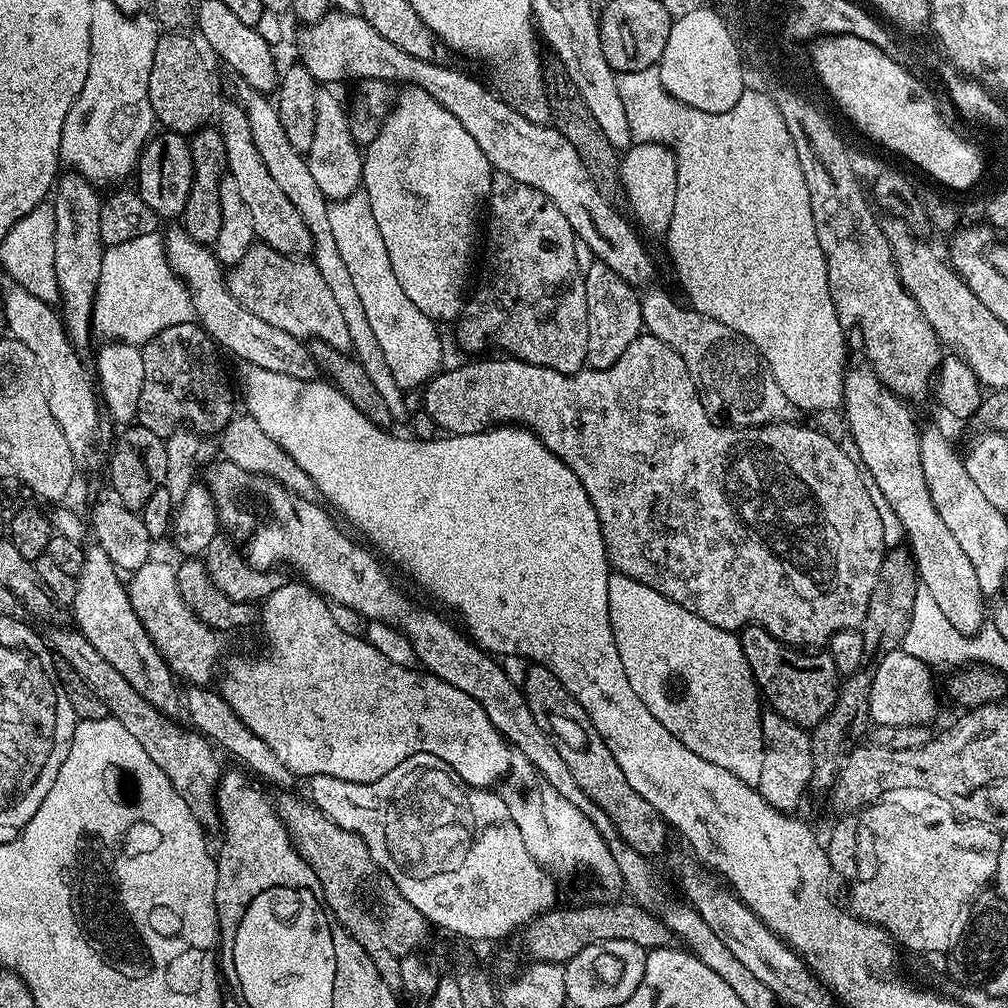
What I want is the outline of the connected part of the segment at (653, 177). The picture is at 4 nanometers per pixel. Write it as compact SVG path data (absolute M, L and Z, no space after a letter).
M633 143L632 147L623 153L620 161L620 181L624 183L626 204L632 207L631 219L645 233L648 231L652 236L663 237L670 226L670 218L674 218L674 202L678 190L675 152L664 144Z

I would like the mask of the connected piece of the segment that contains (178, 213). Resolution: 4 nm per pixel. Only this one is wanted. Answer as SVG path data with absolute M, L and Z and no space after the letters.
M161 131L149 139L134 172L135 187L154 214L172 222L183 217L192 189L192 146L187 135Z

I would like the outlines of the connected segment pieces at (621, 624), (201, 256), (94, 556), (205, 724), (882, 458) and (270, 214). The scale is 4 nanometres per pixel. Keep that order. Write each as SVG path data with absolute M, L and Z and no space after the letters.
M609 575L608 605L622 670L626 670L634 694L646 704L646 710L650 710L674 738L694 750L698 758L706 758L706 762L730 770L734 778L742 778L742 782L756 786L762 769L762 697L746 662L746 654L742 654L739 635L710 626L710 622L698 614L678 606L678 602L670 602L670 598L662 598L658 590L650 590L650 586L642 586L642 582L634 582L629 576Z
M174 224L169 228L171 229L167 234L164 234L168 263L184 280L192 297L193 311L209 337L219 347L221 345L244 359L245 363L262 366L263 369L272 370L274 373L290 374L291 377L299 380L315 379L318 370L306 346L304 350L305 343L288 331L264 322L252 311L245 310L230 295L223 267L213 251L205 245L194 242L181 225Z
M99 546L90 547L85 551L82 570L78 577L78 587L75 598L70 605L70 612L76 615L75 627L154 706L164 715L173 718L179 717L182 712L182 692L176 689L177 681L174 679L168 664L160 657L160 652L154 642L146 634L138 614L134 614L132 603L128 598L125 581L122 579L114 562L110 562L110 554Z
M192 686L186 692L186 714L188 712L193 724L191 724L200 734L210 739L215 745L219 744L232 751L248 766L254 773L268 780L276 786L282 786L288 790L296 777L288 767L283 766L278 759L278 754L258 738L256 734L236 714L232 707L224 701L223 695L219 691L211 692L213 689L208 686Z
M849 367L845 371L842 401L842 413L848 419L848 432L860 451L859 463L878 495L894 506L894 514L898 514L898 522L902 524L904 540L912 546L910 557L916 565L919 583L930 590L934 602L938 602L938 607L942 614L946 614L954 630L967 636L973 635L985 627L986 597L978 586L978 577L974 574L970 558L966 558L946 522L938 518L938 510L934 510L934 502L926 486L926 474L922 470L921 429L916 428L916 420L908 409L911 407L893 394L871 367L863 367Z
M232 102L225 108L223 105L219 109L219 120L218 131L224 136L226 168L234 178L234 182L238 182L242 202L246 202L246 207L250 210L250 218L254 218L257 237L271 248L277 248L279 252L285 254L307 253L312 247L310 230L306 230L306 222L302 222L302 214L298 214L294 202L290 202L290 198L282 194L270 170L266 170L258 152L258 146L254 144L254 134L250 130L247 112L240 107L239 103Z

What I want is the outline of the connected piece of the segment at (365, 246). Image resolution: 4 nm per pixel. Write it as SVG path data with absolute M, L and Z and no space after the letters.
M353 194L345 200L335 201L328 213L334 242L338 242L338 254L342 254L342 262L346 262L346 270L350 270L354 278L354 290L358 290L358 298L362 298L362 308L366 310L366 318L370 318L374 338L378 338L378 346L382 346L382 354L386 354L386 364L390 366L398 386L411 390L427 385L441 367L437 325L422 314L422 310L406 298L406 290L398 286L398 278L394 278L386 254L386 242L378 230L378 222L374 222L367 195Z

